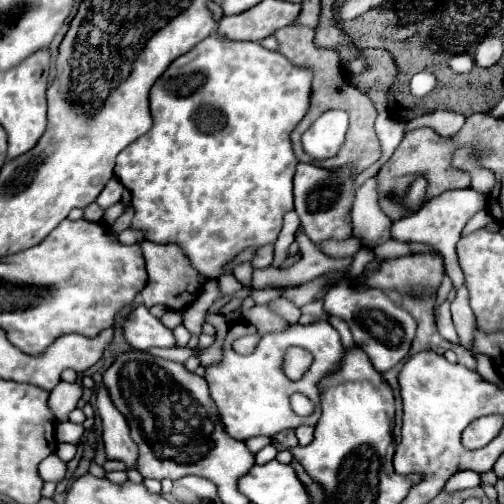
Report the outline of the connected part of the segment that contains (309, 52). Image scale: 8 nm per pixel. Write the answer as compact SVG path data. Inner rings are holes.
M292 24L292 26L286 26L286 28L280 28L276 34L274 34L280 42L280 52L296 66L308 66L314 70L314 92L312 92L312 104L310 104L310 110L308 114L304 116L304 120L296 126L296 130L292 132L292 146L294 146L294 154L300 162L308 162L308 164L316 164L316 166L322 166L322 168L340 168L340 166L346 166L346 164L352 164L356 166L354 172L360 174L362 170L366 170L368 166L372 166L374 162L380 160L382 156L382 148L380 148L380 142L378 142L378 136L376 136L376 130L374 130L374 118L371 118L371 101L368 96L364 96L358 88L354 88L348 80L346 80L346 74L340 70L338 62L340 62L340 56L336 50L328 50L328 48L318 48L314 46L314 30L308 28L308 26L300 26L300 24ZM330 108L338 108L338 110L344 110L348 112L350 116L350 128L348 128L348 136L346 136L346 142L342 144L340 152L328 160L314 160L310 158L304 148L302 148L302 134L310 128L310 124L320 116L324 114L326 110Z

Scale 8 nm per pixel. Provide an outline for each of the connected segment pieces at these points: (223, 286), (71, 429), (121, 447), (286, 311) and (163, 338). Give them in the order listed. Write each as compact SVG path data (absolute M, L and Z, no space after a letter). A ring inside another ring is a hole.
M224 274L224 276L220 276L220 278L218 278L218 284L220 284L220 292L222 292L224 296L226 296L226 294L234 294L236 290L244 288L244 286L236 280L234 274Z
M70 420L60 422L60 424L56 426L56 438L58 438L58 442L78 444L78 442L84 438L84 434L86 434L84 426L82 426L82 424L74 424L74 422L70 422Z
M100 386L96 398L104 428L104 446L108 460L122 460L128 464L128 468L134 468L134 462L138 458L138 446L130 438L128 422L124 420L122 412L112 404L112 398L108 396L108 390L104 386Z
M282 296L270 302L268 306L289 323L297 323L302 315L298 307Z
M136 306L122 322L126 342L136 350L148 348L172 348L174 336L158 318L154 318L146 306Z

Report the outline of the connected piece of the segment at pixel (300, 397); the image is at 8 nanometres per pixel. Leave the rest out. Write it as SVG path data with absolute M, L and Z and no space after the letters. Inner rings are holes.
M295 393L290 398L291 407L299 416L308 416L313 411L313 403L303 394Z

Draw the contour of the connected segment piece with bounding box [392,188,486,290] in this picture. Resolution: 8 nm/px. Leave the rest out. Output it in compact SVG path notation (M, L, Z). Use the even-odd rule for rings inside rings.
M472 188L448 190L448 192L428 200L418 214L394 222L392 224L392 238L398 242L424 242L424 244L434 246L444 256L444 266L446 266L444 270L452 278L452 286L458 290L464 284L464 276L462 276L462 270L460 270L458 258L456 258L456 242L460 240L460 232L466 226L466 222L476 212L480 212L484 208L484 204L486 204L486 198Z

